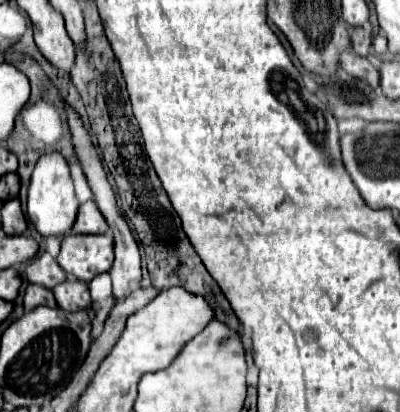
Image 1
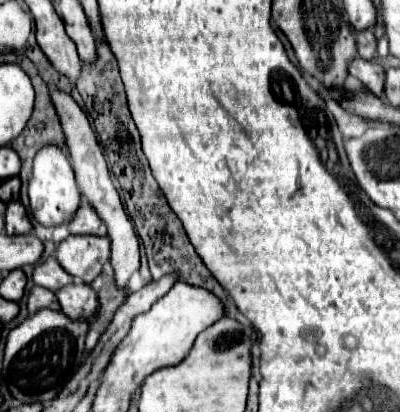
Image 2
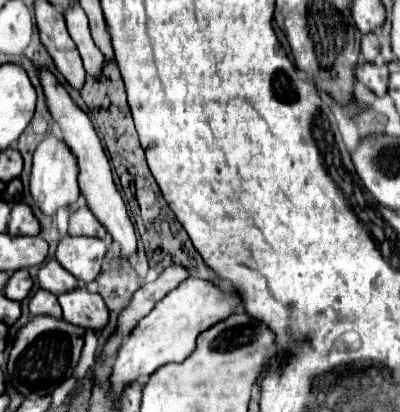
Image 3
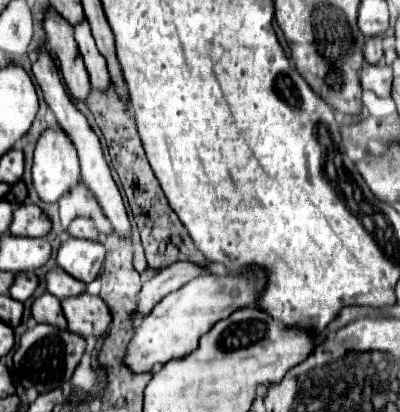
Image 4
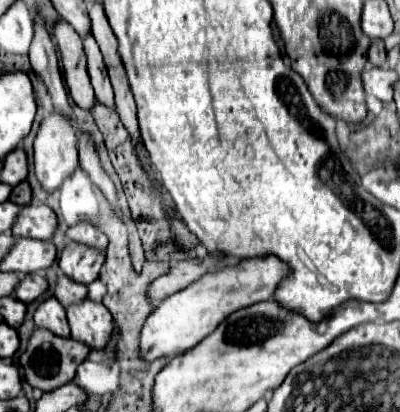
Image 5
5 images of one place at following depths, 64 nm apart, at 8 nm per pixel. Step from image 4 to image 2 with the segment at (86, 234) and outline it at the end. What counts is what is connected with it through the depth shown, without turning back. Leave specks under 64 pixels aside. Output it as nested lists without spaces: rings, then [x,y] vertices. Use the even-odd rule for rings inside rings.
[[[82,202],[72,218],[72,224],[68,224],[68,230],[70,230],[70,234],[98,234],[102,230],[102,224],[104,222],[96,214],[92,204]]]

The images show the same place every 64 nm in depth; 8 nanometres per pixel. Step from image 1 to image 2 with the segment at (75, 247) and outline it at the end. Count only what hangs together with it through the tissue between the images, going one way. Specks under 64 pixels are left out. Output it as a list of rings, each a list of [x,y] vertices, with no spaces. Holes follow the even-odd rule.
[[[68,236],[56,250],[56,260],[74,278],[90,284],[110,260],[108,236]]]

